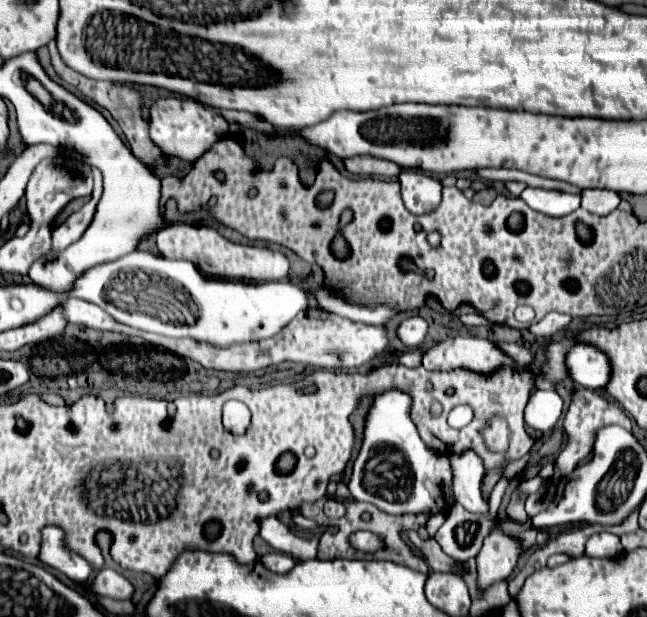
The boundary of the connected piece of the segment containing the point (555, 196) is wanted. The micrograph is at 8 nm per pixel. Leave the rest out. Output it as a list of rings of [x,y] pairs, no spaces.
[[[525,188],[521,198],[533,208],[549,216],[565,216],[579,208],[581,196],[567,194],[561,190],[545,190],[545,188]]]

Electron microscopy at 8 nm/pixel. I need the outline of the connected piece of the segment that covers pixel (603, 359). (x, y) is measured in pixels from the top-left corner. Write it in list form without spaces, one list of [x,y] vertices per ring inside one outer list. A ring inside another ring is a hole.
[[[575,344],[569,350],[567,370],[575,384],[589,390],[601,390],[611,376],[607,356],[589,344]]]

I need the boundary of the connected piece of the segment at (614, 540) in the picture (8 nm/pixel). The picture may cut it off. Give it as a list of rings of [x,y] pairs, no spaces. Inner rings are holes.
[[[597,532],[587,540],[585,554],[593,558],[617,558],[623,552],[619,536],[611,532]]]

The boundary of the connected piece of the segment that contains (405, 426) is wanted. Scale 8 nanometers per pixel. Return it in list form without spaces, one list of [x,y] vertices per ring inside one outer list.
[[[389,390],[381,396],[375,398],[373,408],[369,410],[367,422],[365,422],[365,438],[361,452],[353,464],[353,476],[349,482],[349,490],[355,500],[361,502],[373,502],[379,506],[379,500],[385,504],[389,498],[389,506],[393,514],[427,514],[427,528],[439,528],[449,510],[455,504],[455,494],[453,494],[453,468],[449,462],[447,454],[441,454],[435,448],[429,448],[417,434],[417,428],[411,424],[409,418],[409,396],[401,390]]]

